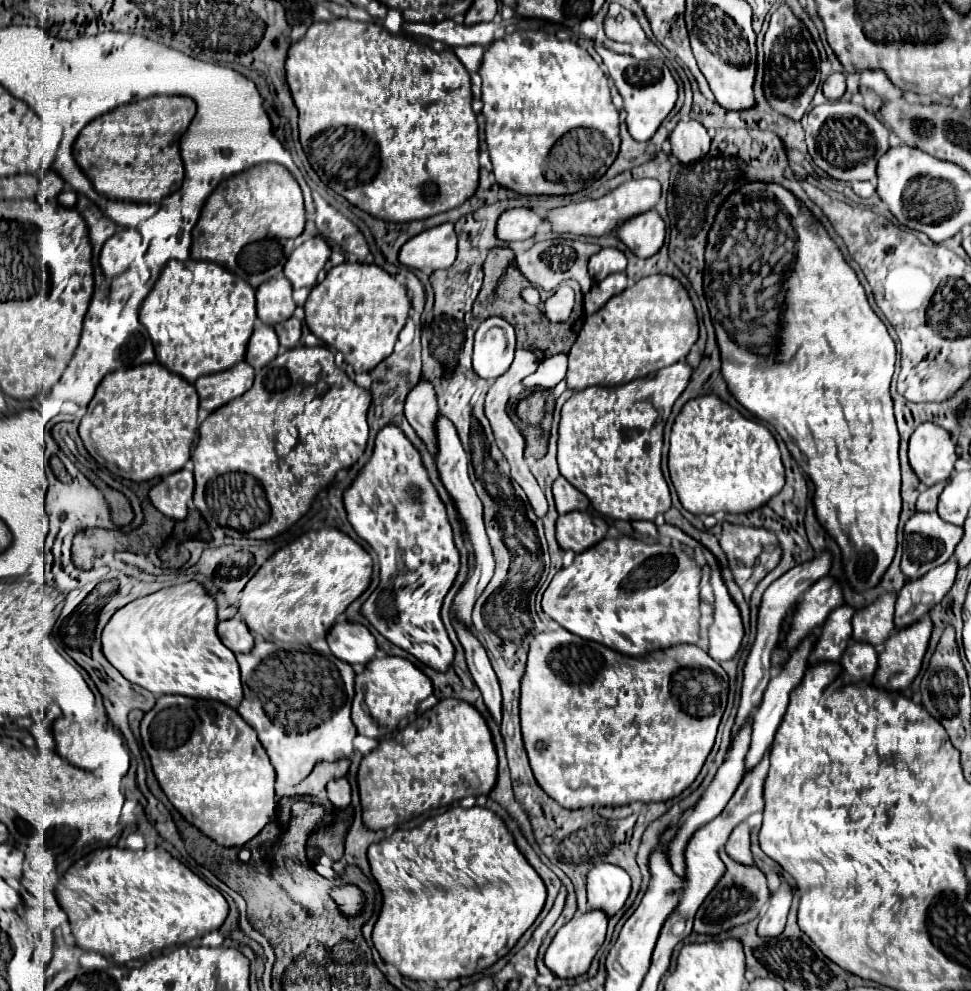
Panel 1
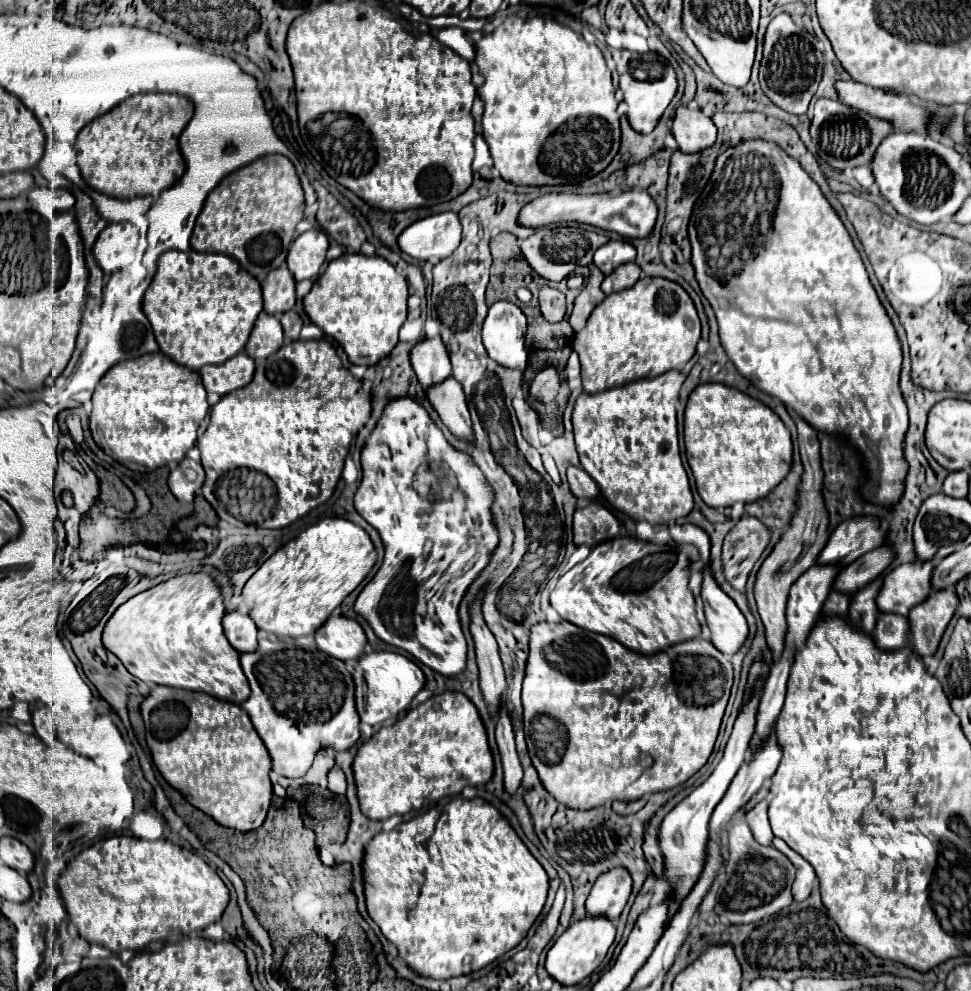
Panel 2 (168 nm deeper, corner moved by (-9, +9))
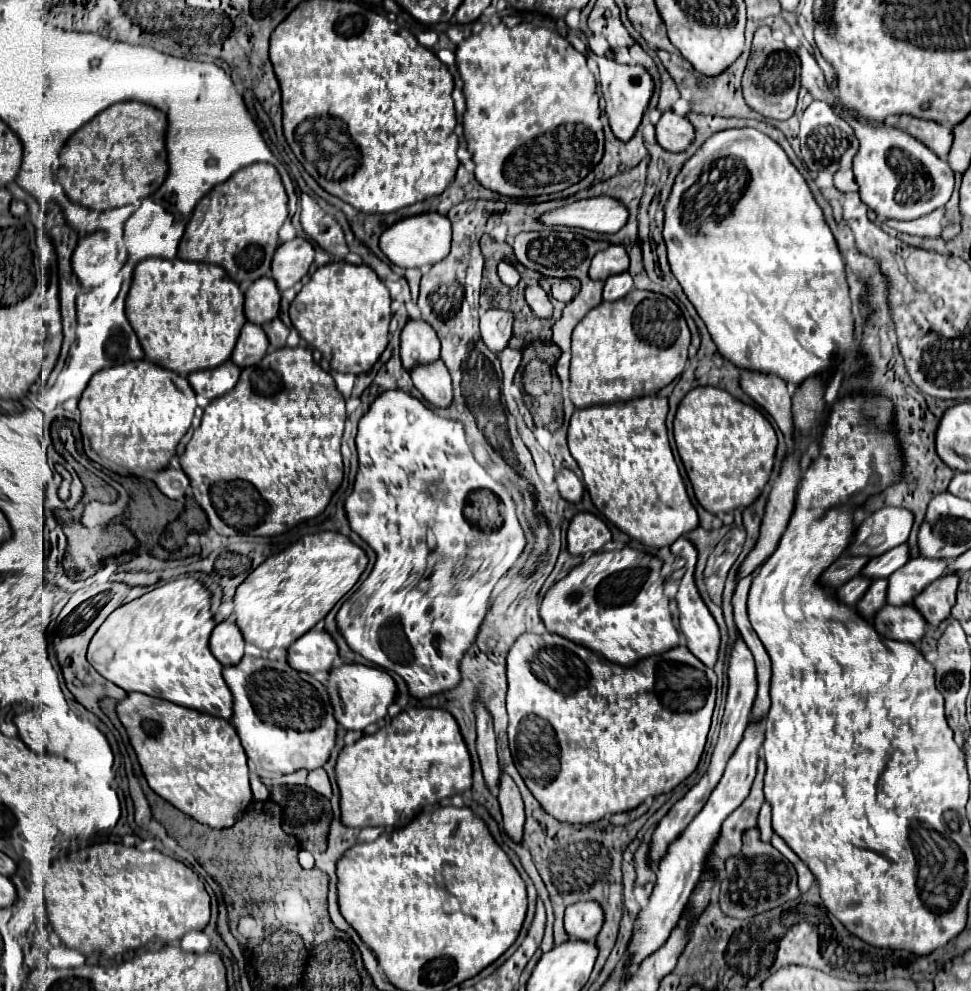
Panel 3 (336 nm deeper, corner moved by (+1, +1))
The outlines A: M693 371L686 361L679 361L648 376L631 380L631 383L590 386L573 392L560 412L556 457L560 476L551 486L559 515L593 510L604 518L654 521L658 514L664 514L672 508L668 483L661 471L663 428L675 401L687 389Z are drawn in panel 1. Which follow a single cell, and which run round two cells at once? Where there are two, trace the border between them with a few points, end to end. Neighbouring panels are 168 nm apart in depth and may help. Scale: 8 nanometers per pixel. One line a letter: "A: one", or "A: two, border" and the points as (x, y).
A: two, border (560, 476), (562, 475), (588, 499), (591, 509)

